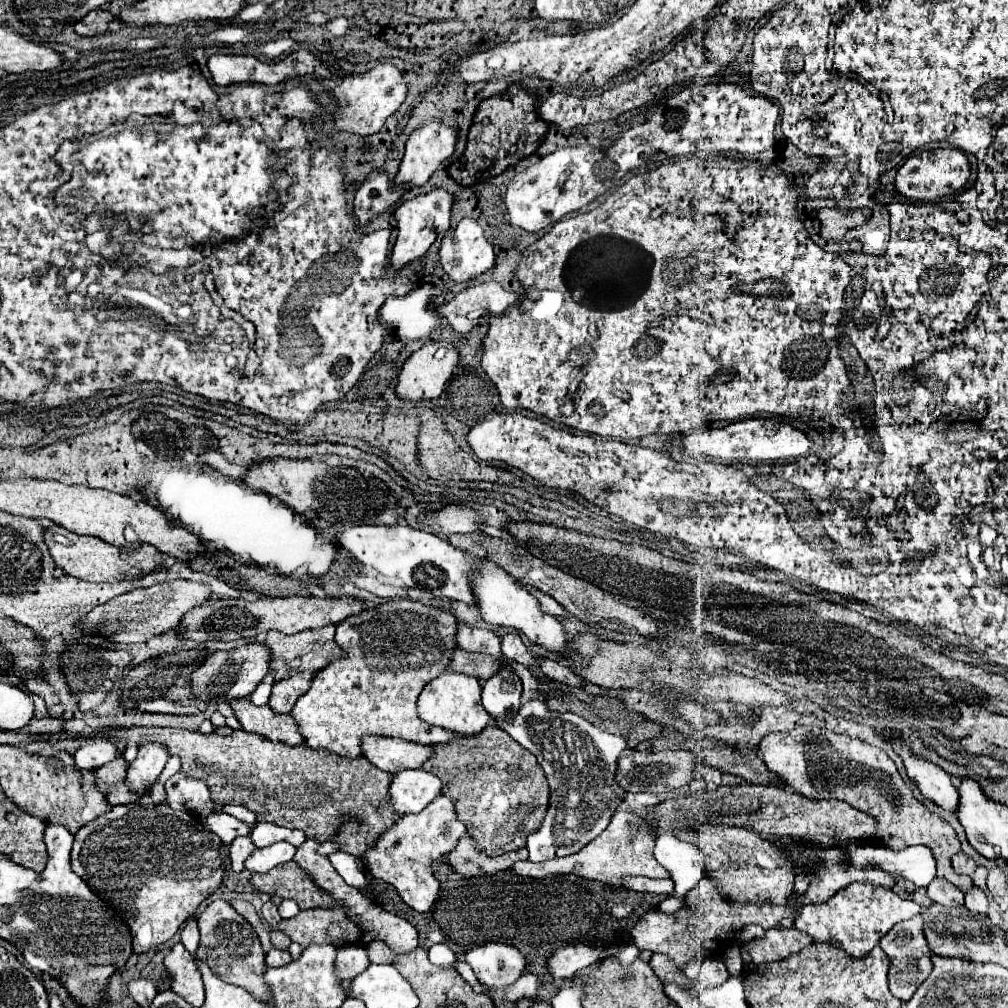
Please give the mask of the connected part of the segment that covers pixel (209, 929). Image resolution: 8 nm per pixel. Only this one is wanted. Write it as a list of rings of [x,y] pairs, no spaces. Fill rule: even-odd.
[[[219,899],[205,907],[205,911],[197,917],[197,923],[199,923],[201,939],[195,957],[205,961],[221,981],[247,989],[257,1001],[271,1003],[273,1001],[271,989],[263,981],[265,953],[261,949],[255,929],[227,901],[219,901]]]

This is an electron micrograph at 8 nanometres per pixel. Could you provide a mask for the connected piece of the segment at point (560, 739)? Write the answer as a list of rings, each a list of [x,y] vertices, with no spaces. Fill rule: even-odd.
[[[531,699],[513,717],[495,723],[537,757],[549,783],[549,809],[541,827],[527,837],[529,861],[541,863],[573,855],[593,841],[609,825],[625,791],[615,783],[617,759],[625,751],[625,739],[605,733],[579,715],[549,711],[541,699]]]

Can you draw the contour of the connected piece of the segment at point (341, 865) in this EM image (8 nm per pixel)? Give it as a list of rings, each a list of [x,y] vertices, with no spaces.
[[[335,851],[335,853],[327,855],[327,859],[329,859],[329,863],[337,869],[337,873],[345,879],[345,883],[347,883],[347,885],[357,887],[357,889],[361,889],[361,887],[369,885],[369,879],[365,877],[363,867],[361,867],[361,861],[359,861],[357,857]]]

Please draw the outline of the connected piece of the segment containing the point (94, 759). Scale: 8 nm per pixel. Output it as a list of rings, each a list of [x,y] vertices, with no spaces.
[[[105,739],[91,741],[91,743],[85,743],[81,749],[77,749],[73,757],[75,757],[75,763],[81,763],[81,767],[95,771],[115,759],[115,749],[111,741],[105,741]]]

